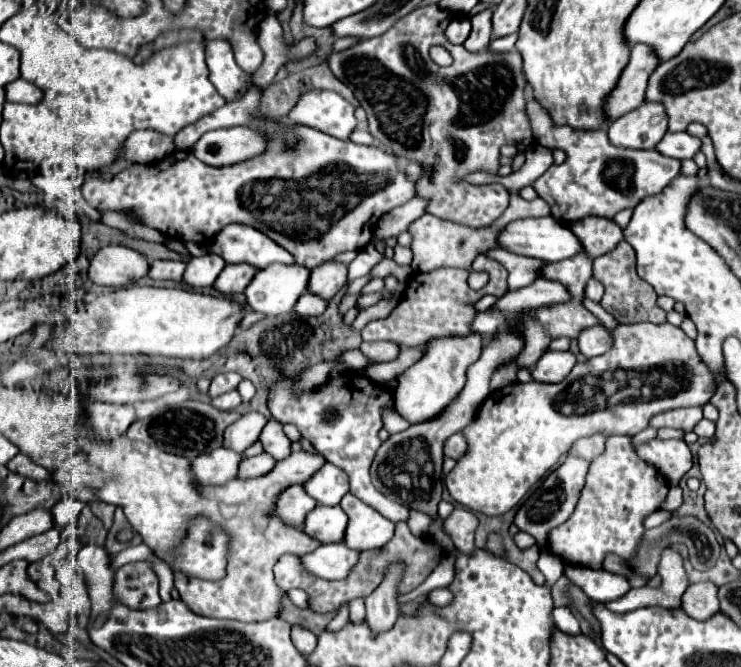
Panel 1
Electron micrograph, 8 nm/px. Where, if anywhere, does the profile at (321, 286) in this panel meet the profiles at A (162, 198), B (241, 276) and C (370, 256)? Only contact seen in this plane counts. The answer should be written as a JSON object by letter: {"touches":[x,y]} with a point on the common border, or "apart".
{"A":{"touches":[320,264]},"B":"apart","C":{"touches":[347,274]}}

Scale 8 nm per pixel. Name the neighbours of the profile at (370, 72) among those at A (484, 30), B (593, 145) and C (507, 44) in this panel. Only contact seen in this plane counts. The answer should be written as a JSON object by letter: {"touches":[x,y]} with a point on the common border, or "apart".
{"A":{"touches":[471,51]},"B":{"touches":[526,114]},"C":{"touches":[501,52]}}

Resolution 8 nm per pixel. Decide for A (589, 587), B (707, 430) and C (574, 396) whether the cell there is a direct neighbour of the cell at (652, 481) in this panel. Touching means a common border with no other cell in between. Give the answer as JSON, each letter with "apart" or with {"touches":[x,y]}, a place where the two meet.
{"A":{"touches":[583,566]},"B":"apart","C":{"touches":[618,435]}}

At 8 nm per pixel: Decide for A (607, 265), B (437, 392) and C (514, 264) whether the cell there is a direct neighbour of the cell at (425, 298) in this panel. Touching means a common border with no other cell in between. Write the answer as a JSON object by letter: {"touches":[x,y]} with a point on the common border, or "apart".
{"A":"apart","B":{"touches":[444,336]},"C":{"touches":[506,271]}}

